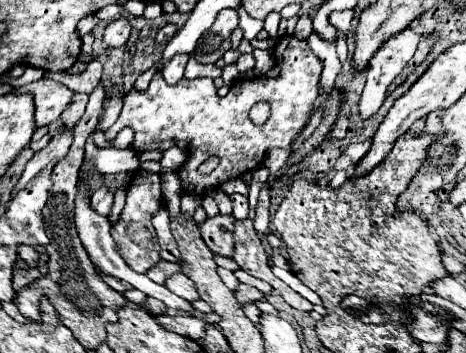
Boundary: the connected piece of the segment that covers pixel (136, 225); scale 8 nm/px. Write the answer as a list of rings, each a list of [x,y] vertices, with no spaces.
[[[142,170],[136,172],[132,176],[128,196],[126,196],[126,206],[120,214],[120,220],[118,220],[118,224],[112,226],[112,236],[118,244],[118,250],[120,250],[122,258],[126,260],[126,264],[138,274],[146,274],[160,260],[160,244],[156,240],[154,226],[150,222],[150,218],[154,216],[154,212],[160,206],[162,206],[162,196],[160,196],[158,174],[150,174],[150,172],[143,172]]]

